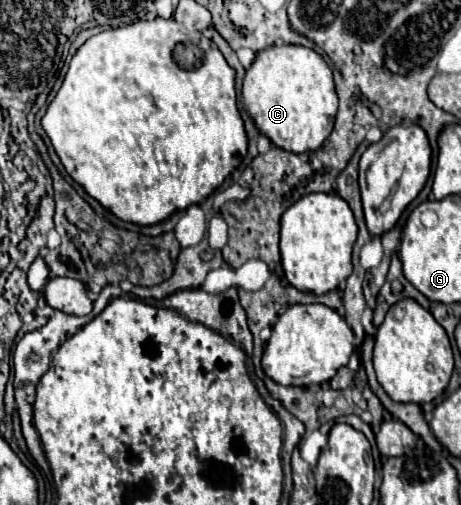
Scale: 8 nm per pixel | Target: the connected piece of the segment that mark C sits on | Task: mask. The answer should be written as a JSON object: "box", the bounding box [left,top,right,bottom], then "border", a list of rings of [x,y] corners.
{"box":[242,44,338,154],"border":[[[288,44],[288,46],[272,46],[256,54],[254,64],[250,66],[250,70],[246,70],[244,76],[242,104],[250,114],[250,118],[254,120],[260,134],[264,134],[274,146],[286,152],[302,154],[302,152],[318,150],[324,144],[324,140],[330,136],[334,126],[334,116],[338,110],[338,96],[334,90],[332,70],[324,62],[324,58],[310,48]]]}

